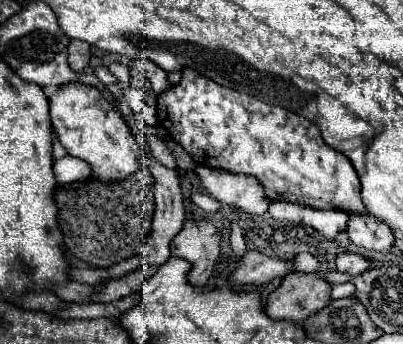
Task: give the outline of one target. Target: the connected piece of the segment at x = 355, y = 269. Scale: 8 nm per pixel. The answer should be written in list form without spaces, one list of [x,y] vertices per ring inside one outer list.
[[[342,252],[336,256],[336,270],[346,272],[348,276],[358,276],[370,268],[370,260],[356,252]]]

